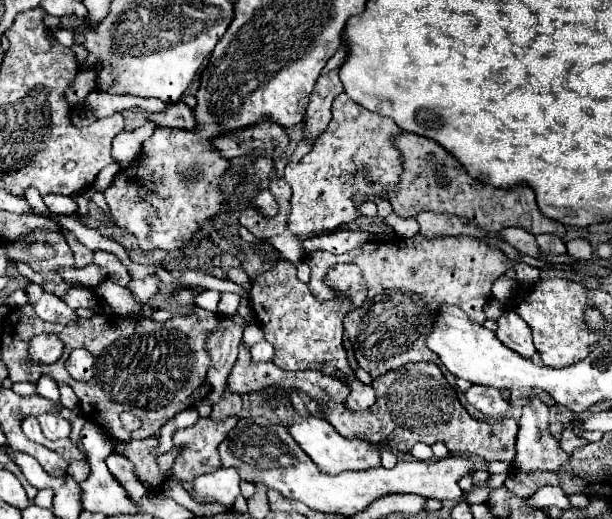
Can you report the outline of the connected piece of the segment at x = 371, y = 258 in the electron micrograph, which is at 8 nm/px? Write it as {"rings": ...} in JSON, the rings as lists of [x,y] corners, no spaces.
{"rings":[[[416,234],[412,238],[396,238],[392,242],[370,240],[362,248],[330,254],[310,252],[304,262],[310,266],[312,276],[308,286],[320,301],[333,300],[337,294],[324,282],[332,264],[354,263],[360,266],[368,284],[368,296],[360,308],[354,308],[344,318],[344,330],[350,336],[356,362],[372,378],[378,378],[390,370],[400,368],[406,362],[438,362],[438,356],[426,348],[426,332],[434,312],[440,304],[452,304],[462,308],[470,320],[484,324],[484,306],[492,296],[492,284],[512,262],[504,256],[498,246],[490,246],[472,236],[436,236],[426,238]]]}

